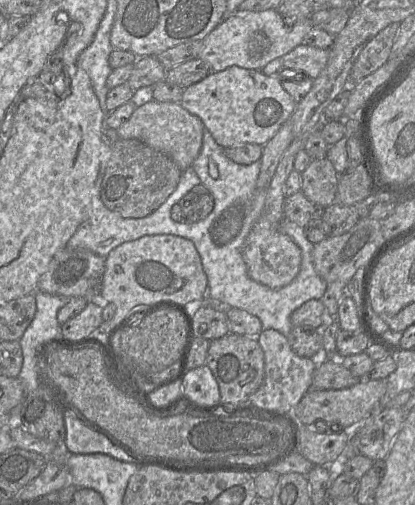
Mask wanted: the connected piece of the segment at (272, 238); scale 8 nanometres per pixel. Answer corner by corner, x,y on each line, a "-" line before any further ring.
309,134
295,137
282,154
274,175
266,189
266,200
260,217
249,232
244,246
242,257
247,267
249,277
270,288
282,288
288,285
298,274
301,265
301,250
294,241
282,231
284,219
283,202
285,198
284,185
289,174
294,170
295,155
303,149

